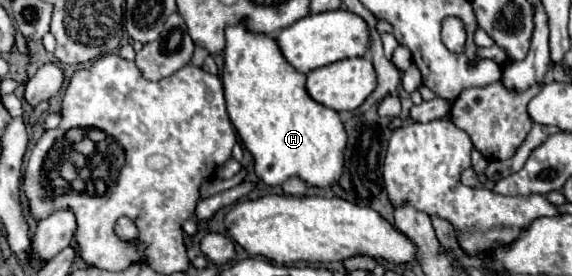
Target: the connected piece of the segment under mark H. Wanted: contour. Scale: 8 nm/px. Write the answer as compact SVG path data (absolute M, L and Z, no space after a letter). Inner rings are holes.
M247 19L237 25L225 27L225 49L223 49L223 87L227 113L237 129L241 141L251 151L255 159L255 173L267 185L281 185L285 179L297 175L309 185L327 187L341 177L343 171L343 151L345 151L345 127L339 113L311 99L305 89L307 75L297 71L281 53L277 39L265 33L255 33L249 29Z

